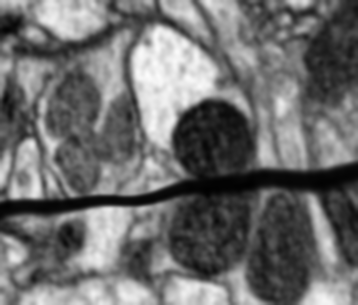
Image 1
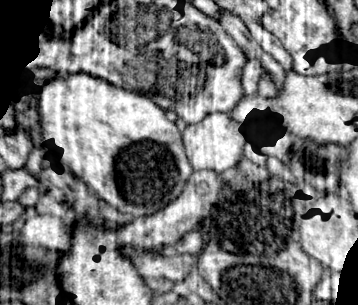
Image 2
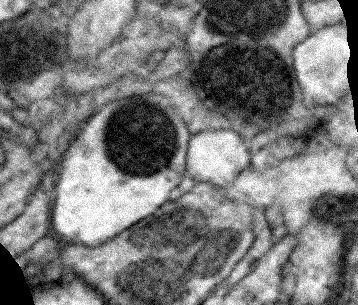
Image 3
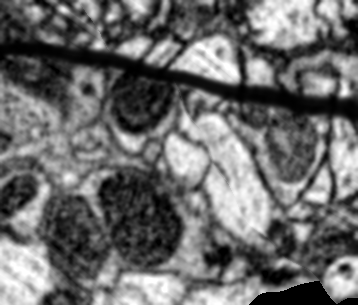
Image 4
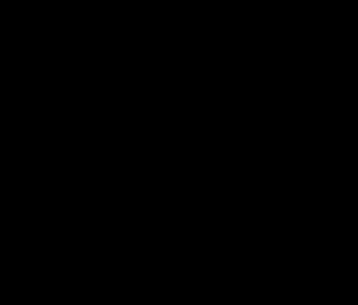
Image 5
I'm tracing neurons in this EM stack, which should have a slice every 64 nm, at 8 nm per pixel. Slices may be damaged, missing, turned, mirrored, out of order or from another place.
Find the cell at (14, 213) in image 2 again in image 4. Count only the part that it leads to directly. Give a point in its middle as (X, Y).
(34, 13)

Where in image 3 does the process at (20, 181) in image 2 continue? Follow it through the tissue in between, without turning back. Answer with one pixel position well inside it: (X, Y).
(5, 119)

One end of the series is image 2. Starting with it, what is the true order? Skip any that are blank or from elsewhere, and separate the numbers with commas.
2, 3, 1, 4

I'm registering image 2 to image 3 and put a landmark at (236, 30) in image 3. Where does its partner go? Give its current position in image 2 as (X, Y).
(247, 266)

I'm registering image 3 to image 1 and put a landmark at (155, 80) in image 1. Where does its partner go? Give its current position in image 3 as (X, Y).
(106, 214)

